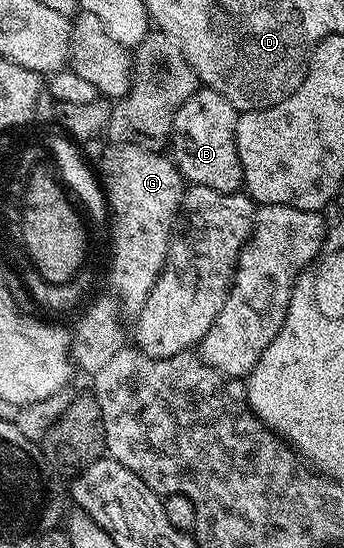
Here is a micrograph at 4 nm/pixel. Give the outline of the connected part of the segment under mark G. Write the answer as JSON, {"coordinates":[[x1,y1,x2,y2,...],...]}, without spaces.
{"coordinates":[[115,145,114,147,111,147,111,150,109,150,103,158,100,159,99,169,97,165,98,176,103,176,103,181,101,180,101,188,102,192,105,194,106,204,109,206,109,217,110,220,115,220,111,225,111,237,115,240,115,254,110,254,109,268,111,267,111,285,115,288,113,293,124,314,131,313,130,315,138,315,141,311,141,307,145,303,145,299,149,295,149,291,153,291,153,283,157,283,159,272,163,270,167,264,167,248,171,246,173,230,176,228,177,218,180,216,181,206,185,200,185,182,183,180,183,175,180,173,179,168,175,166,174,160,167,155,162,157,163,155,162,152,154,149,142,149,139,145]]}

